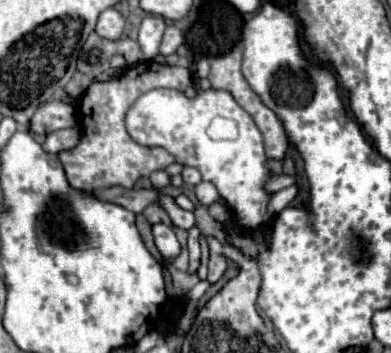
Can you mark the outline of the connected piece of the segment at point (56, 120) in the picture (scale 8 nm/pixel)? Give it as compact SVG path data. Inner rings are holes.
M55 99L55 101L49 101L45 105L41 105L35 115L31 117L31 131L33 135L49 135L57 129L67 129L67 127L73 127L77 119L77 109Z

